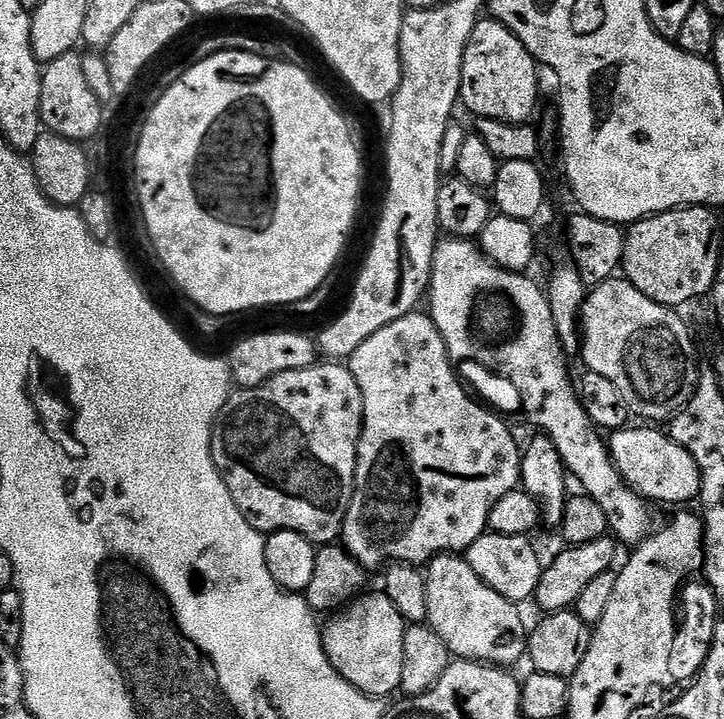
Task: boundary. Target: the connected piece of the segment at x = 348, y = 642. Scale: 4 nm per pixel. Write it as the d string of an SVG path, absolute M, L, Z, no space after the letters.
M383 591L373 596L361 595L351 604L339 609L332 620L322 628L324 649L329 662L350 686L364 692L369 698L388 698L391 692L400 692L402 682L402 638L406 621L398 614L398 606L390 602Z

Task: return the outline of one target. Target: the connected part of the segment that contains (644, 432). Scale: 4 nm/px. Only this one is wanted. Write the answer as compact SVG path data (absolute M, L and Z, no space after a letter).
M629 426L622 428L618 432L613 432L607 437L606 443L609 452L612 453L612 460L616 464L616 469L620 471L620 476L628 483L629 488L643 496L649 502L657 500L660 504L680 504L676 506L688 506L688 504L697 499L700 494L700 471L698 470L698 462L694 462L694 458L690 458L690 450L686 450L682 446L678 446L678 442L674 442L667 431L658 429L656 426L640 426L644 428L635 428Z

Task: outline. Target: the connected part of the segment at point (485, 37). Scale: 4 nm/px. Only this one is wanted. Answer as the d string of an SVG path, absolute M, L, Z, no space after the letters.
M482 18L474 26L474 34L470 34L462 62L460 98L463 107L468 107L476 118L485 116L511 124L531 121L536 99L540 96L540 80L536 71L536 59L514 34L510 34L510 30L506 30L506 26L491 18Z

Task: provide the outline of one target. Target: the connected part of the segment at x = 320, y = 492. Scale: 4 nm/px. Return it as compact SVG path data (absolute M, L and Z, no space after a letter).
M317 362L309 368L299 368L272 376L266 383L257 388L240 388L229 395L224 408L216 418L216 425L212 428L212 457L220 477L226 482L230 490L230 498L238 506L238 510L261 534L271 534L282 530L294 530L302 534L307 540L317 546L331 544L341 539L344 530L346 510L350 510L352 495L356 489L356 463L358 462L358 442L360 431L364 425L364 407L362 406L362 390L358 390L358 382L354 382L351 367L340 362Z

